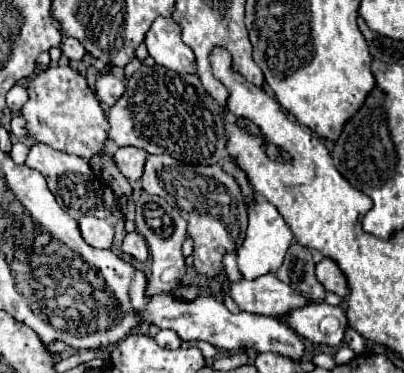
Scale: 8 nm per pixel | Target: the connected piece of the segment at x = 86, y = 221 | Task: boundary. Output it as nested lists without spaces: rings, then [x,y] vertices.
[[[84,216],[78,220],[80,232],[86,240],[86,244],[94,248],[110,248],[114,240],[114,226],[108,224],[106,220],[94,218],[94,216]]]

